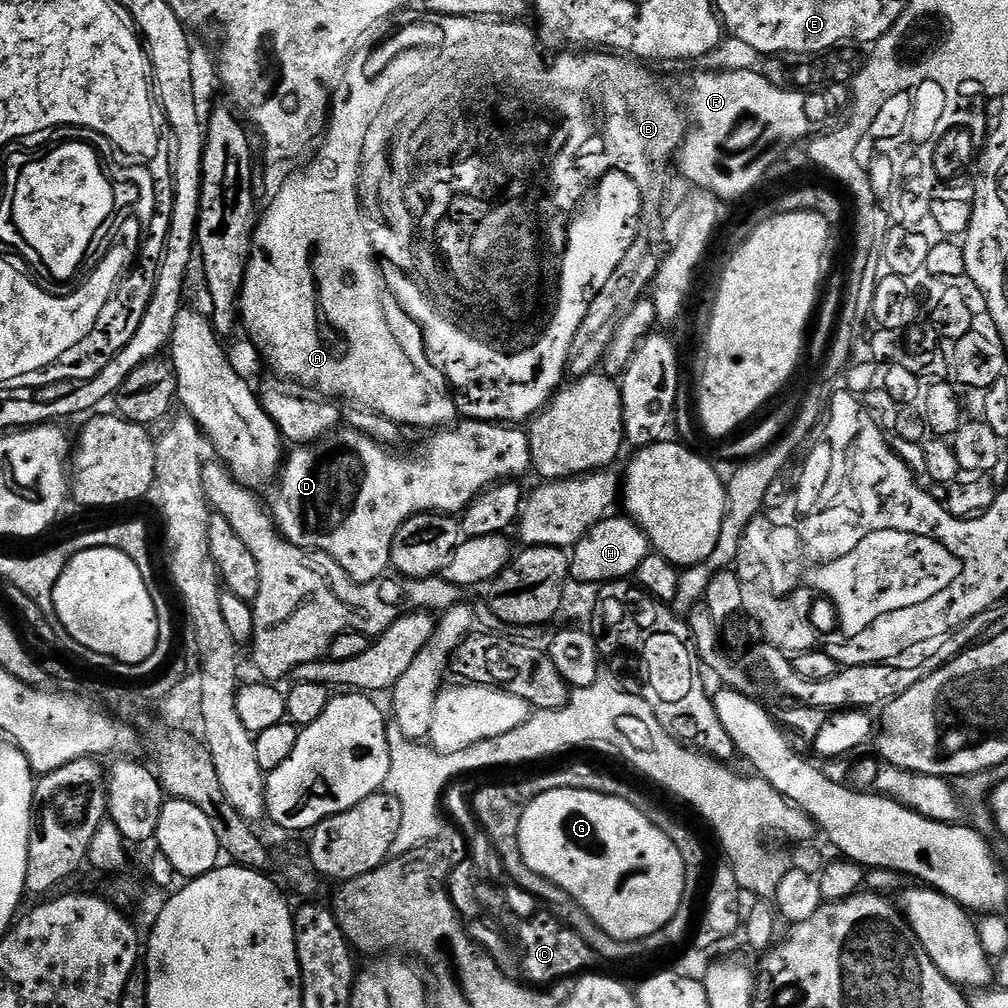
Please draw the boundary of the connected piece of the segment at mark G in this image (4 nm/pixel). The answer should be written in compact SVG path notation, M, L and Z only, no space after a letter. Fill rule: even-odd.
M567 788L566 790L550 790L546 794L534 798L534 802L530 802L530 806L526 806L522 814L520 849L526 866L530 870L534 870L534 874L542 874L542 878L546 878L550 882L554 882L554 886L566 890L566 894L570 894L570 898L574 898L574 902L578 902L578 906L582 906L582 910L586 910L586 914L590 914L590 918L594 918L594 922L598 922L598 926L602 930L606 930L606 934L610 934L610 938L629 942L645 940L650 934L662 930L662 926L666 926L666 922L670 922L670 918L674 918L674 914L678 914L678 906L682 902L684 893L682 854L678 854L678 846L674 846L674 842L670 842L670 838L666 838L666 834L662 834L662 830L658 830L658 826L654 826L654 822L650 822L650 818L646 818L646 814L642 814L638 808L632 805L631 799L625 798L623 795L607 796L590 790Z

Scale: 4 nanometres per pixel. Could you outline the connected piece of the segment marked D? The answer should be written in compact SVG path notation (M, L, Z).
M461 419L429 436L432 437L417 450L416 460L403 460L393 449L347 426L329 432L315 444L293 447L283 461L272 508L270 504L270 515L280 529L280 535L299 548L326 552L342 566L342 570L346 570L351 580L368 584L371 580L380 580L385 575L383 572L389 571L394 534L398 534L410 517L423 512L463 513L485 488L515 481L520 478L516 476L524 476L532 468L528 434L520 426Z

